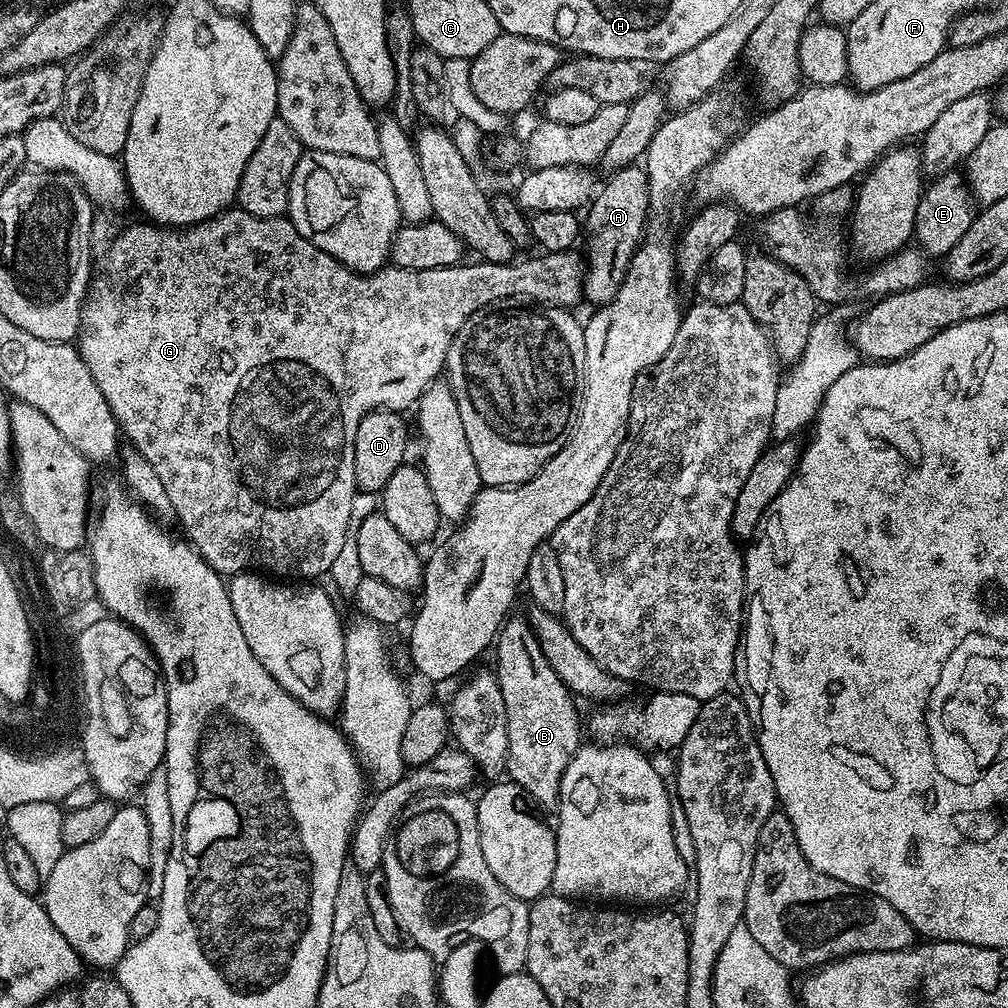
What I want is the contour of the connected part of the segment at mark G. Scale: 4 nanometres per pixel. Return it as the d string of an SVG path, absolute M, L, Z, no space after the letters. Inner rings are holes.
M225 210L219 216L213 216L211 220L203 220L201 224L191 224L189 228L177 228L175 230L163 226L157 226L151 222L143 222L144 224L132 224L128 229L117 231L116 240L108 247L108 251L103 253L104 272L97 271L94 279L88 289L88 298L84 301L84 309L80 315L80 331L78 333L78 351L88 369L94 378L94 382L98 382L98 390L102 390L102 394L106 398L106 402L110 406L110 410L114 414L117 425L123 434L123 437L142 454L142 458L146 458L146 462L150 462L150 466L154 466L154 470L158 474L158 479L162 482L162 487L166 489L166 494L170 497L170 506L174 506L176 511L175 519L180 520L184 526L187 543L199 552L200 556L225 578L231 578L237 572L247 572L249 570L259 570L264 574L271 574L276 578L316 578L312 576L320 576L331 573L334 558L338 558L338 553L342 551L342 542L346 542L346 534L348 533L348 523L350 522L350 502L354 498L354 494L358 491L356 479L354 478L354 434L358 434L358 422L362 422L362 418L366 413L373 410L387 410L390 412L403 413L404 408L411 409L413 405L420 399L420 395L434 383L435 380L445 371L448 363L448 351L450 350L450 342L456 337L456 331L465 324L475 312L482 309L495 306L501 302L512 302L519 298L524 302L535 302L538 304L551 304L554 308L562 308L565 310L575 309L575 304L581 302L584 295L584 274L586 269L585 261L582 259L581 253L576 250L567 252L544 252L536 256L533 260L520 260L509 262L507 264L495 264L489 260L483 262L475 262L476 264L466 264L467 262L459 262L450 265L448 268L440 269L404 269L395 266L385 266L378 272L369 272L361 274L352 272L342 262L338 262L330 254L326 254L322 250L318 250L318 246L314 246L314 242L310 242L306 238L302 238L302 234L298 234L298 230L292 225L291 220L287 218L269 218L267 216L255 216L249 212L241 212L239 210Z

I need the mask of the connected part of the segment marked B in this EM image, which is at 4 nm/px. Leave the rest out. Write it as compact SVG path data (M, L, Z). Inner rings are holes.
M523 619L504 621L494 641L495 652L494 673L501 687L508 719L507 775L522 786L529 799L537 805L555 805L560 799L562 774L566 774L566 766L582 744L577 701L562 678L554 674L554 666L546 662L546 654L542 654L542 646L538 646L534 630Z

